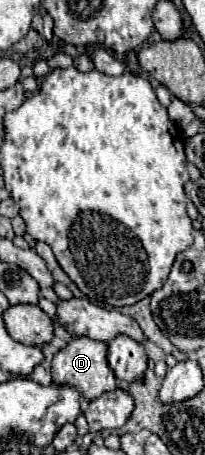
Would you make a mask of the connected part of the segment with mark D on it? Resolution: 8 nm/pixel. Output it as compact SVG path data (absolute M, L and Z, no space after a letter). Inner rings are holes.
M74 338L64 350L60 350L52 360L52 380L56 386L74 386L86 402L96 400L108 390L116 388L116 376L106 360L108 346L104 342L96 342L90 338Z

